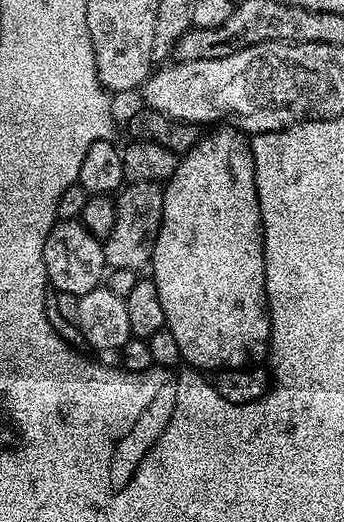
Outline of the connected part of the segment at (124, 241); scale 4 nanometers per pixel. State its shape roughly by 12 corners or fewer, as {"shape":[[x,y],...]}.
{"shape":[[132,181],[103,242],[111,269],[150,266],[163,218],[162,184]]}

